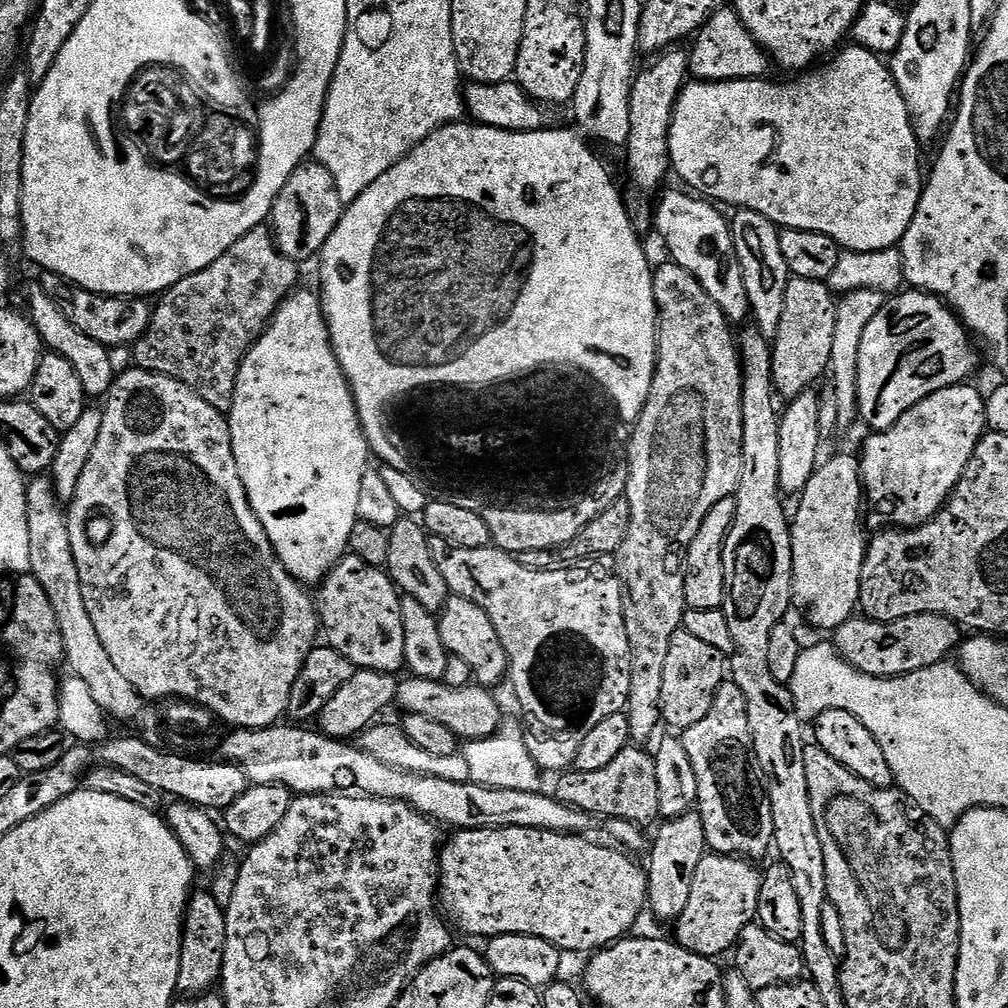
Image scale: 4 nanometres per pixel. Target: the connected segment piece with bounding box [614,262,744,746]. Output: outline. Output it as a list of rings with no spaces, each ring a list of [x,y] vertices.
[[[665,262],[652,273],[654,282],[654,302],[656,303],[656,373],[654,382],[650,386],[650,398],[646,398],[646,406],[642,406],[642,414],[636,419],[632,428],[632,436],[628,439],[628,451],[626,453],[626,467],[628,469],[628,490],[626,499],[630,506],[630,526],[626,530],[626,538],[622,546],[614,553],[614,567],[620,583],[624,585],[626,599],[624,602],[624,617],[626,618],[626,634],[630,638],[632,647],[632,665],[630,666],[630,694],[628,695],[628,707],[626,715],[630,722],[630,734],[637,745],[647,745],[647,740],[656,732],[656,727],[661,727],[662,717],[662,674],[666,670],[666,653],[670,650],[670,638],[674,638],[676,632],[681,631],[684,623],[686,605],[684,602],[684,551],[694,542],[694,534],[698,534],[698,526],[702,526],[702,518],[710,514],[710,509],[722,498],[735,496],[738,478],[742,478],[742,378],[744,369],[740,367],[740,350],[737,337],[734,335],[733,325],[728,323],[722,314],[718,302],[702,290],[698,278],[682,266]]]

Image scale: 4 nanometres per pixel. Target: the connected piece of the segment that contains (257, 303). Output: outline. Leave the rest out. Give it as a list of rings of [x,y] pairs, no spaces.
[[[261,226],[250,230],[238,238],[238,242],[234,242],[234,246],[230,246],[230,250],[226,250],[218,262],[210,262],[206,270],[198,270],[198,274],[182,278],[182,282],[169,288],[155,301],[150,326],[134,345],[135,367],[174,378],[190,386],[190,390],[194,390],[198,398],[210,402],[214,410],[225,414],[231,412],[238,370],[244,355],[267,328],[268,321],[282,301],[297,291],[296,279],[300,272],[296,268],[299,268],[297,261],[286,258],[278,250],[271,227]]]

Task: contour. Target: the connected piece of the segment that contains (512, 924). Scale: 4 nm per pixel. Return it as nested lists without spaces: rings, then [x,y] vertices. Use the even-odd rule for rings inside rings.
[[[465,828],[455,835],[440,850],[438,900],[451,923],[472,936],[526,934],[550,942],[564,954],[592,954],[625,939],[633,931],[636,919],[645,915],[647,871],[641,865],[639,868],[632,861],[635,859],[619,847],[595,844],[584,834],[533,828]]]

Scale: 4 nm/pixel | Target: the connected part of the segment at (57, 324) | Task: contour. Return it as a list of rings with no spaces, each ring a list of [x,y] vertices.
[[[39,286],[33,288],[33,292],[28,296],[26,312],[38,330],[43,347],[47,351],[62,354],[62,358],[66,358],[66,362],[70,362],[70,366],[74,366],[78,378],[82,381],[82,390],[86,390],[86,394],[90,398],[107,397],[108,393],[112,391],[112,382],[118,375],[114,366],[110,366],[109,348],[105,344],[94,342],[94,338],[82,334],[82,330],[78,330],[78,326],[74,326],[74,322],[70,322],[70,318],[66,318],[66,314],[62,314],[62,310],[58,310],[54,298],[50,298],[50,294],[46,294],[44,288]]]

